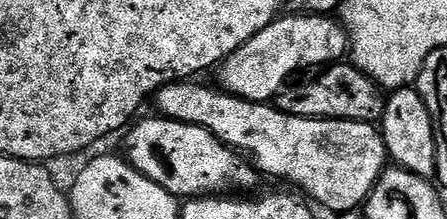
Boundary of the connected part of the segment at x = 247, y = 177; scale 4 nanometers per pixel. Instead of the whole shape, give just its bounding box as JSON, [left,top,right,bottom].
[125,119,260,198]

